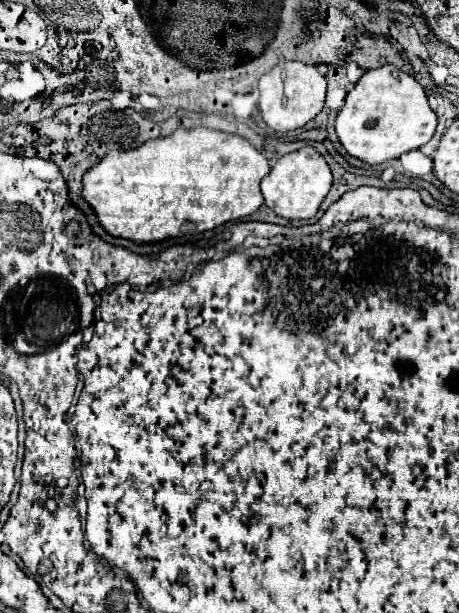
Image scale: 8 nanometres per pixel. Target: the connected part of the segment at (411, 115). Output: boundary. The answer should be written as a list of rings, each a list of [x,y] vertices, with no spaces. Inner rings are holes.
[[[388,64],[364,72],[348,92],[334,126],[348,154],[368,164],[382,164],[424,146],[436,130],[436,114],[428,104],[424,88],[410,74]]]

